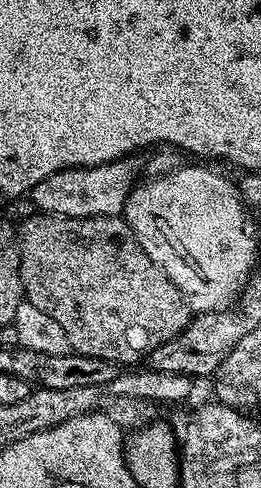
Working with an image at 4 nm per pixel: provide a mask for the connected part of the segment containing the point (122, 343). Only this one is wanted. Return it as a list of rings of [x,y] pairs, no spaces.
[[[36,214],[18,225],[17,239],[23,295],[69,334],[72,353],[131,366],[134,360],[142,361],[154,348],[181,335],[193,317],[185,297],[167,273],[151,261],[145,250],[141,250],[122,215],[69,217]]]

